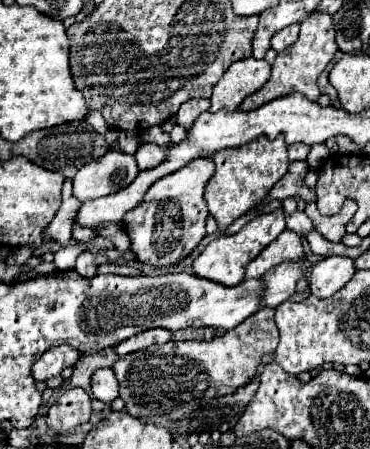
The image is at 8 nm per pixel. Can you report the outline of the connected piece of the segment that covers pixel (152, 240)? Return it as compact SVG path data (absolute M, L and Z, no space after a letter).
M197 158L173 174L159 178L145 194L143 202L123 218L137 260L149 266L171 266L185 258L205 236L205 220L209 216L203 188L213 176L211 158Z

